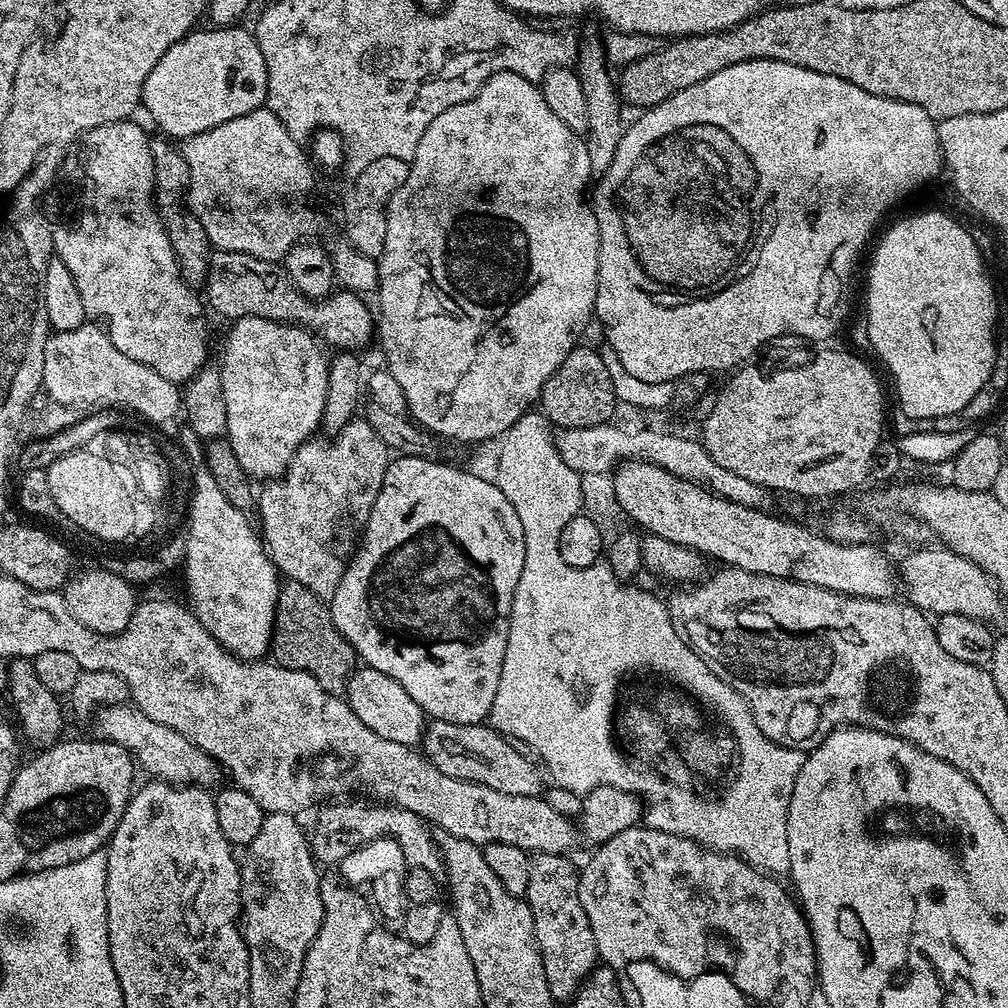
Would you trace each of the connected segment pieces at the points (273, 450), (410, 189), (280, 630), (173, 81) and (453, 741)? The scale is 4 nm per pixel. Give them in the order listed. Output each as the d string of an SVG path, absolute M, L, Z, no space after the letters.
M247 316L229 328L232 329L224 340L224 357L218 361L222 394L226 394L226 439L234 450L234 458L238 458L238 466L246 470L248 477L256 482L267 482L283 476L296 451L313 439L315 428L317 431L321 427L320 419L326 406L328 360L320 353L317 337L295 324Z
M513 72L494 74L466 102L462 102L458 106L450 106L450 110L442 110L442 114L438 114L438 118L434 118L434 122L430 122L430 126L426 126L426 134L422 134L422 142L418 142L418 150L410 162L406 182L402 182L402 186L396 188L395 194L393 194L388 203L388 209L386 210L386 242L382 246L382 254L378 257L380 265L378 344L380 340L380 348L384 351L385 361L383 360L383 363L386 365L388 372L394 374L394 379L398 381L398 386L402 386L402 394L408 403L407 415L425 433L436 438L445 436L446 439L457 440L460 444L480 444L483 440L494 439L493 441L495 441L497 438L503 437L504 433L510 430L510 426L514 426L514 422L518 422L518 418L526 415L533 405L539 401L542 386L546 386L550 374L554 374L554 370L558 370L558 366L562 366L562 362L566 362L566 354L570 354L570 350L574 350L581 343L580 335L583 334L584 327L590 322L593 323L594 320L596 287L598 286L598 246L600 245L598 222L596 221L595 211L589 205L588 208L584 205L584 191L588 188L588 179L593 179L593 176L590 156L587 154L587 146L582 139L581 133L570 130L570 126L566 126L566 122L562 122L562 118L558 118L558 114L554 114L554 110L550 110L550 106L546 106L546 98L533 81L522 78Z
M288 580L281 583L276 617L272 627L270 656L283 668L310 674L330 694L343 697L348 691L348 680L358 667L356 651L334 626L331 607L325 601L306 590L298 582Z
M208 26L205 32L193 30L165 47L162 58L150 70L140 95L143 111L148 111L156 119L163 135L168 138L187 138L197 136L214 126L222 126L222 122L230 122L230 118L242 118L242 114L250 114L254 110L265 107L268 98L268 75L266 74L266 58L262 58L262 50L258 46L255 35L241 26L217 27Z
M432 720L425 727L423 744L423 755L427 756L431 764L438 766L442 774L450 774L450 778L490 786L490 790L502 790L502 794L541 795L541 769L537 761L531 755L523 756L519 752L521 749L509 737L497 732L487 723L459 724L445 720Z

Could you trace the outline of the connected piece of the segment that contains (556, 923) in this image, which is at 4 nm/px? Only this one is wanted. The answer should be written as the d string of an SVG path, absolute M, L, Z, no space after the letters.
M545 852L535 853L530 862L530 886L526 893L526 899L530 906L530 914L534 914L534 934L536 935L538 946L540 947L540 953L542 954L542 970L546 970L546 986L550 986L550 994L558 1002L567 1002L571 1000L572 997L575 996L576 991L584 985L584 981L587 980L589 974L591 974L598 966L596 943L594 942L594 930L590 930L590 918L586 918L586 910L582 910L582 898L578 894L580 874L577 865L572 865L568 859L569 857L564 854L546 854Z

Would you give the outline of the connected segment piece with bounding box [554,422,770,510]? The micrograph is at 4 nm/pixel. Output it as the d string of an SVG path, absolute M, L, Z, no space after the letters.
M616 422L586 426L585 428L562 428L555 433L556 449L570 466L570 470L579 472L581 477L600 476L611 473L616 465L626 460L645 460L651 464L662 466L662 470L670 470L678 478L686 478L695 484L706 486L708 491L726 498L730 502L738 502L738 506L767 509L770 493L767 488L758 486L758 482L749 482L734 474L734 470L726 470L726 466L718 466L714 458L704 449L699 439L691 440L688 436L675 436L672 432L655 432L652 428L640 428L637 432L627 432L619 428Z

